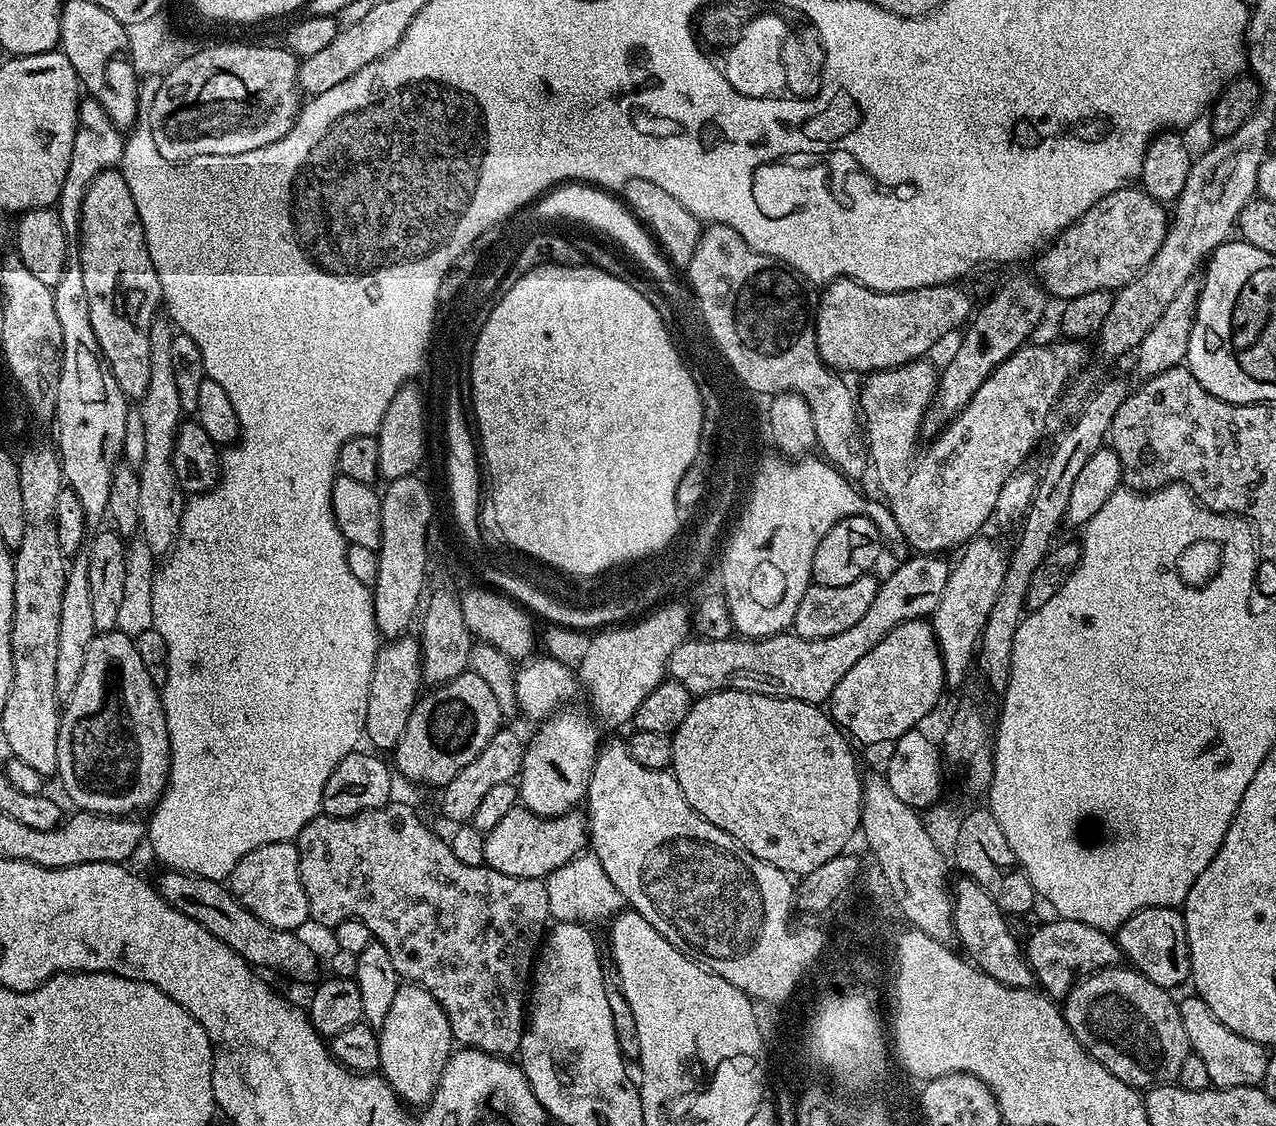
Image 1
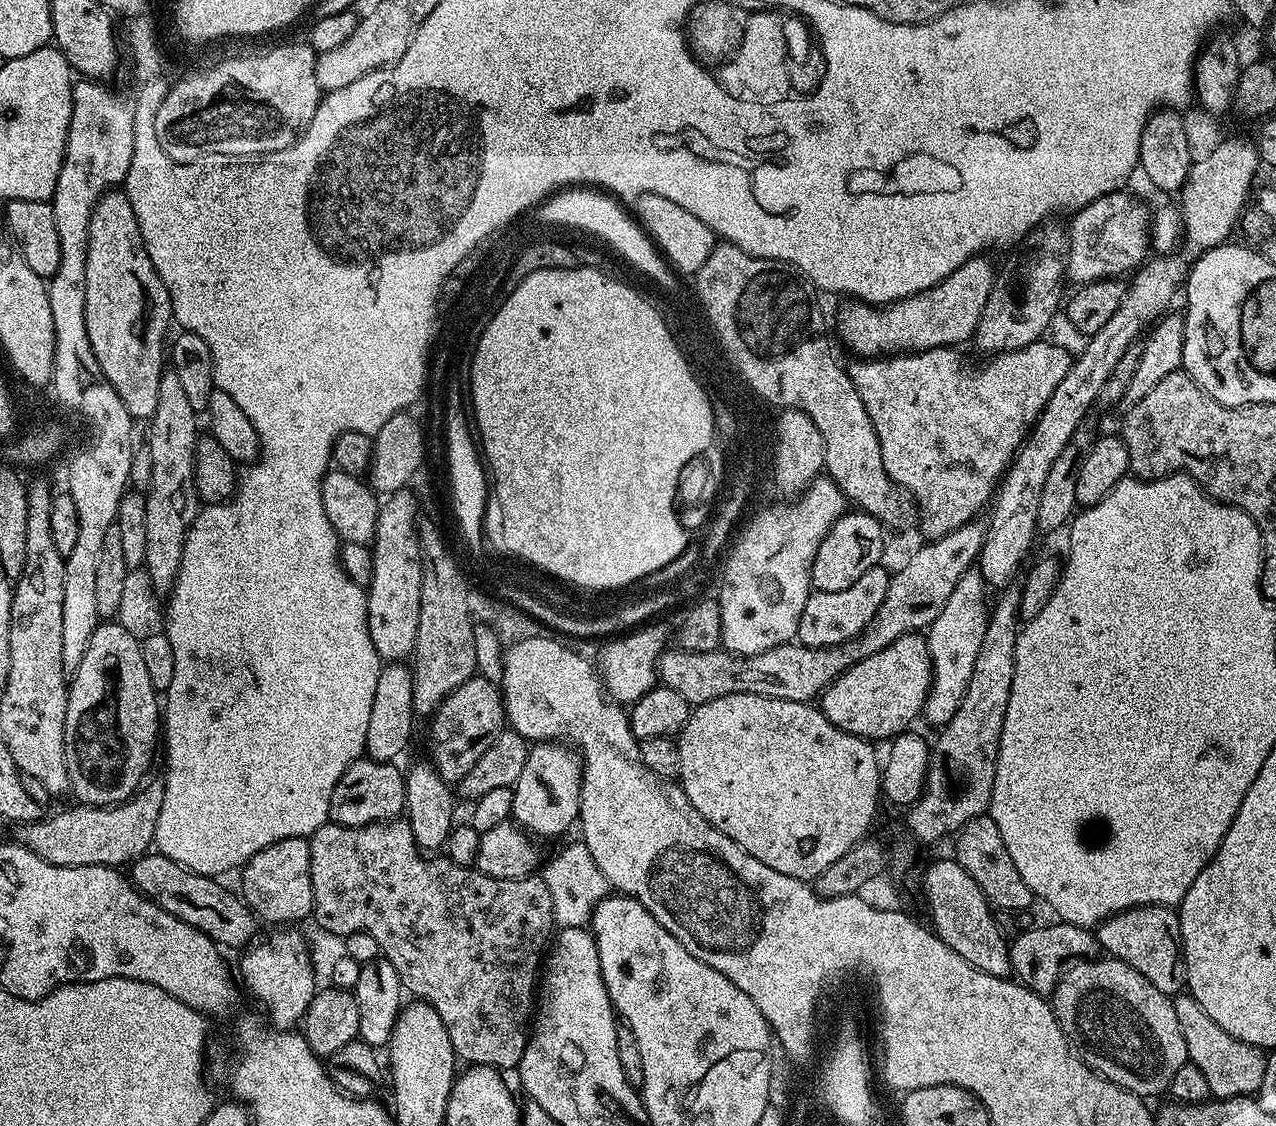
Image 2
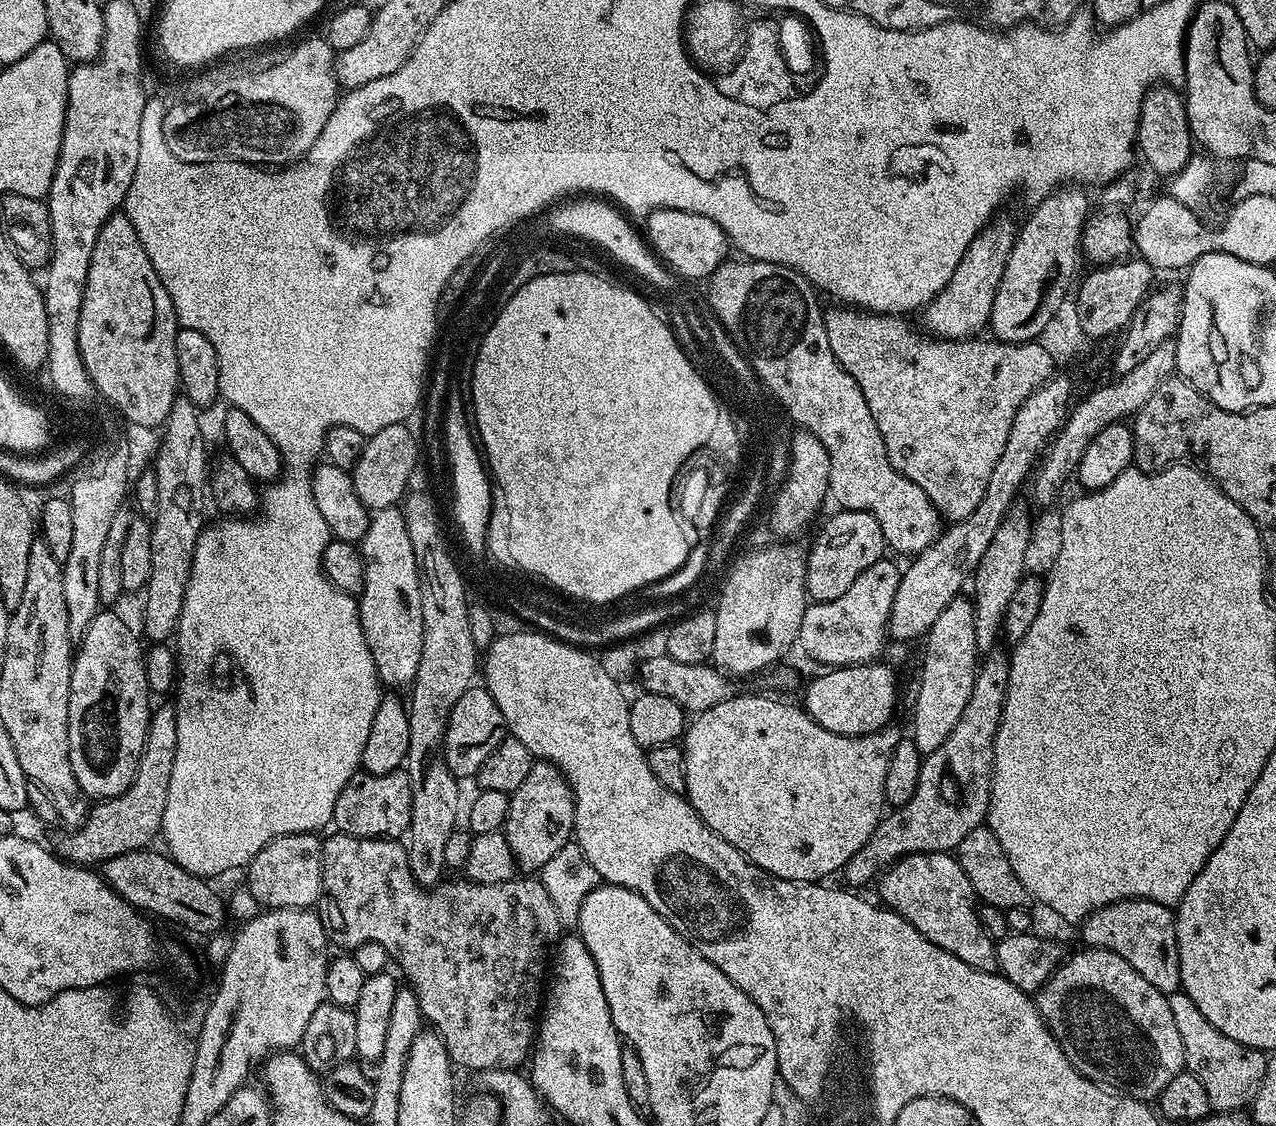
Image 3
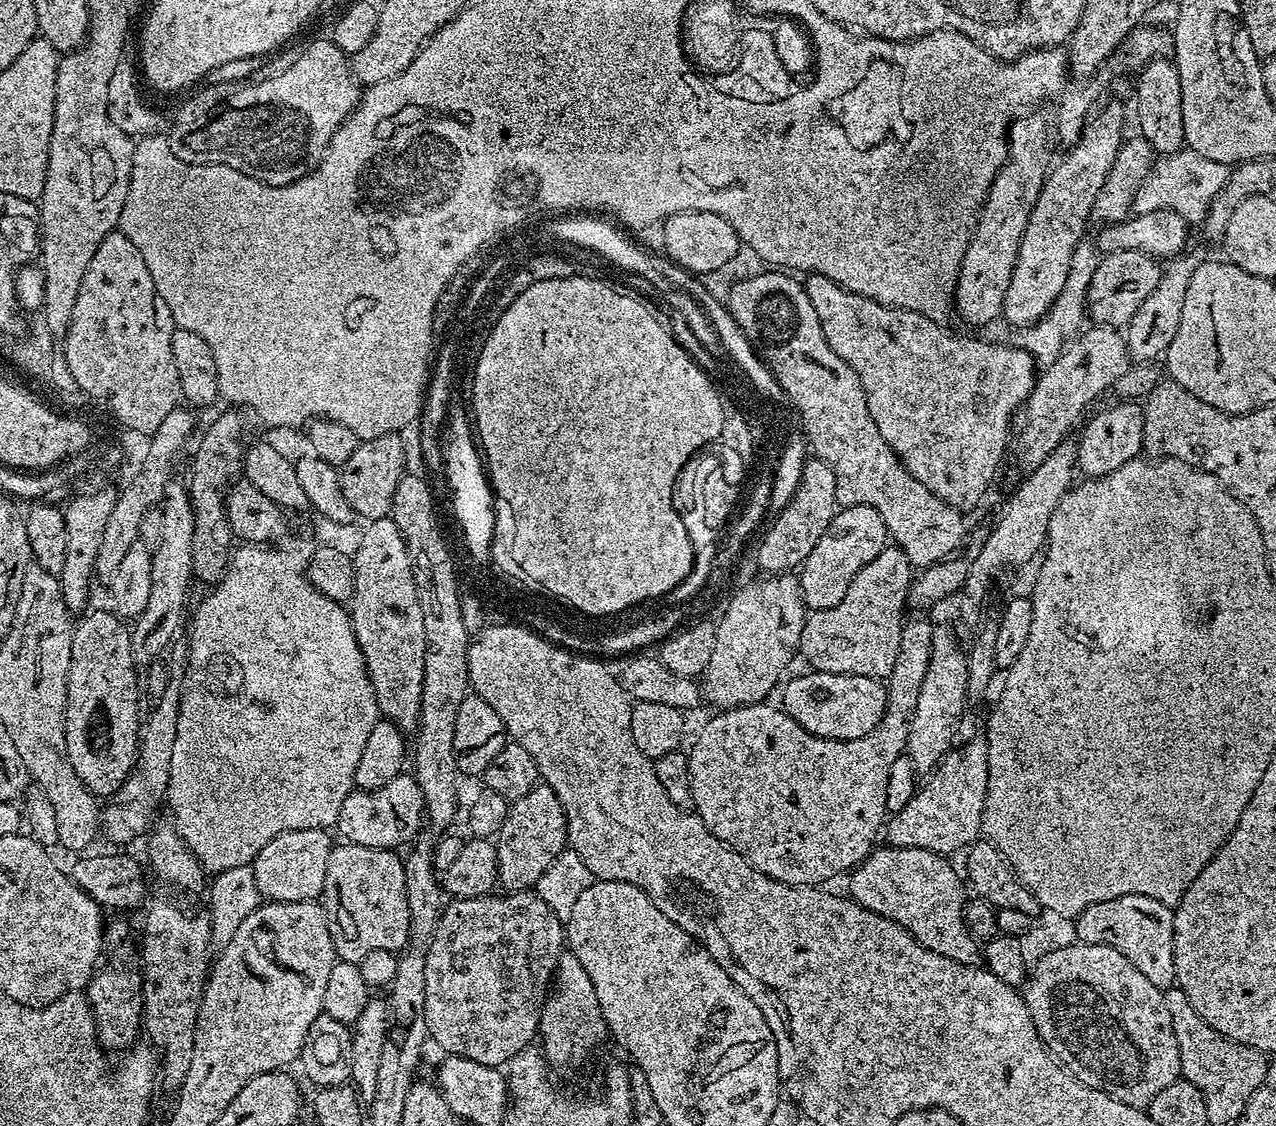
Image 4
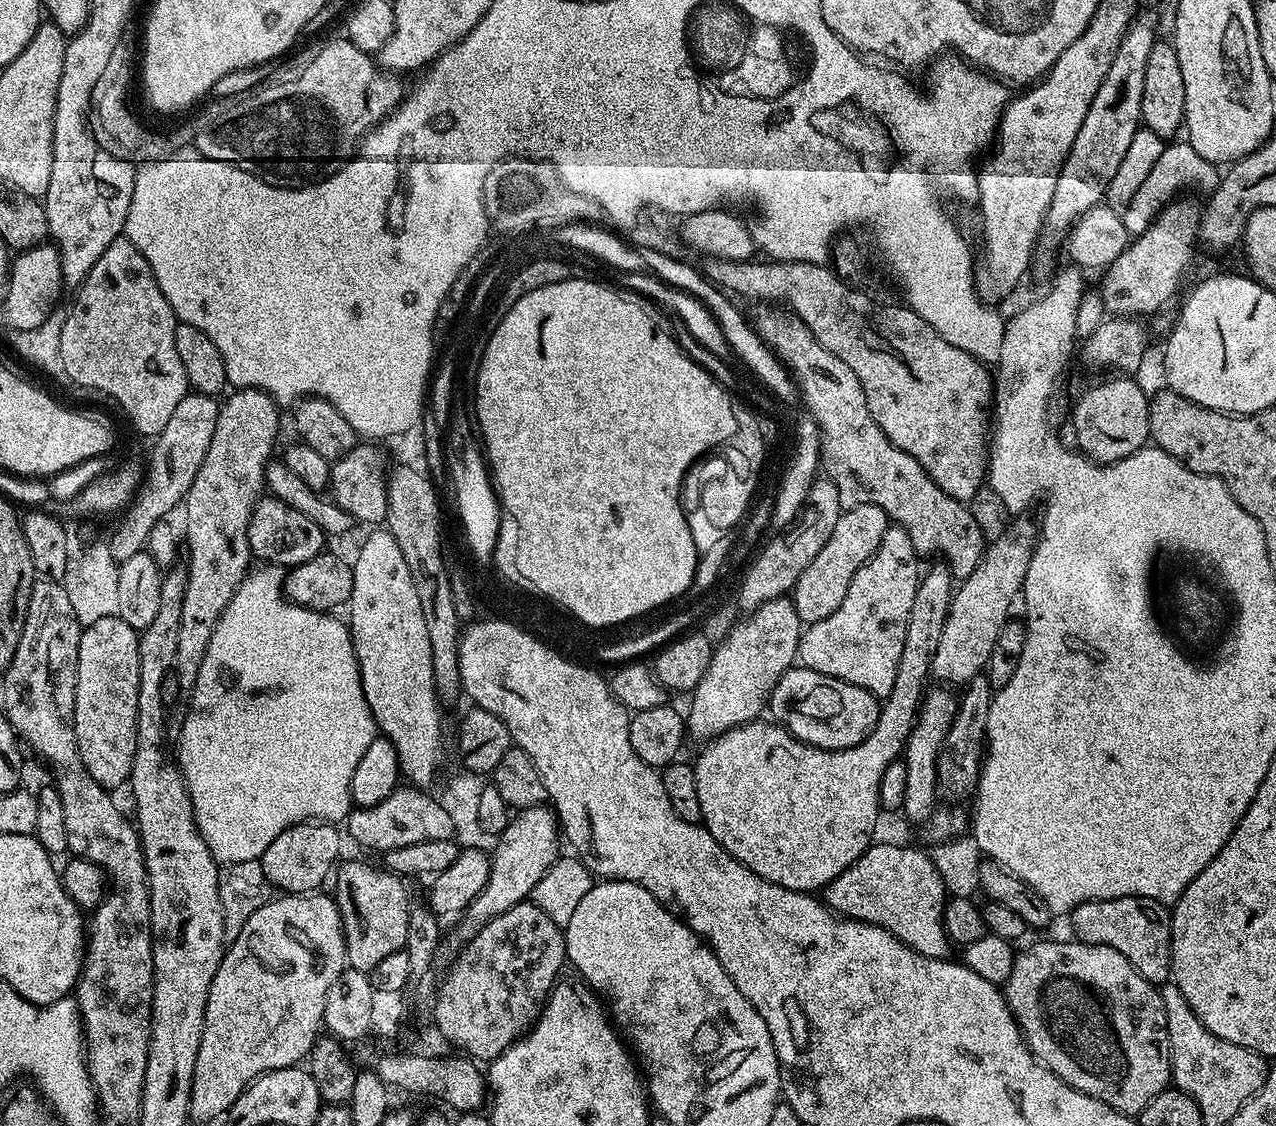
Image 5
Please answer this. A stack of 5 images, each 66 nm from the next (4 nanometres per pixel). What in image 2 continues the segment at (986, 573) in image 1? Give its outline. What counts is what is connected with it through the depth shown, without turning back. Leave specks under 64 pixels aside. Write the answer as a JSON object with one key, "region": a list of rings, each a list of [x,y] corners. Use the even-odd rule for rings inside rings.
{"region":[[[969,570],[958,578],[958,584],[946,598],[946,606],[938,618],[926,630],[926,639],[930,658],[932,659],[932,685],[924,703],[922,720],[935,726],[943,726],[954,718],[958,706],[962,706],[962,698],[966,698],[966,686],[970,686],[970,674],[974,674],[974,662],[978,658],[978,650],[982,647],[982,638],[986,634],[988,613],[990,611],[989,589],[979,571]]]}

